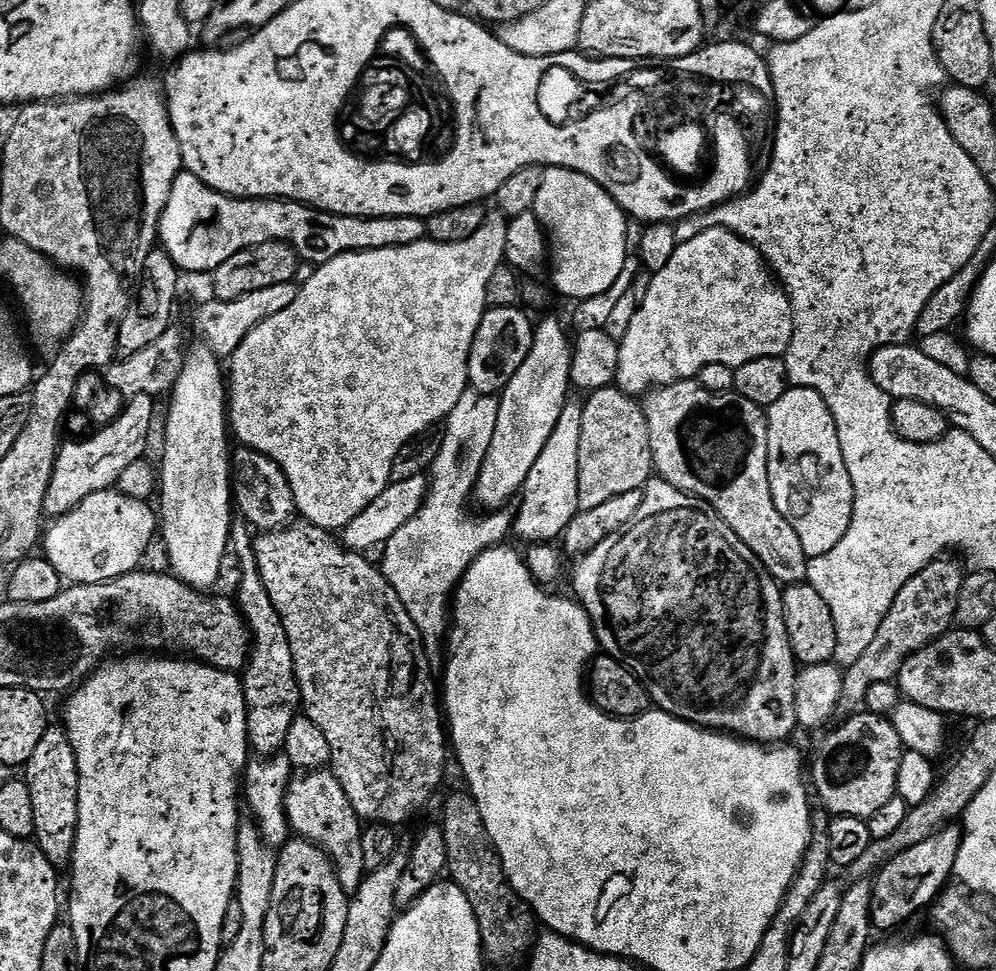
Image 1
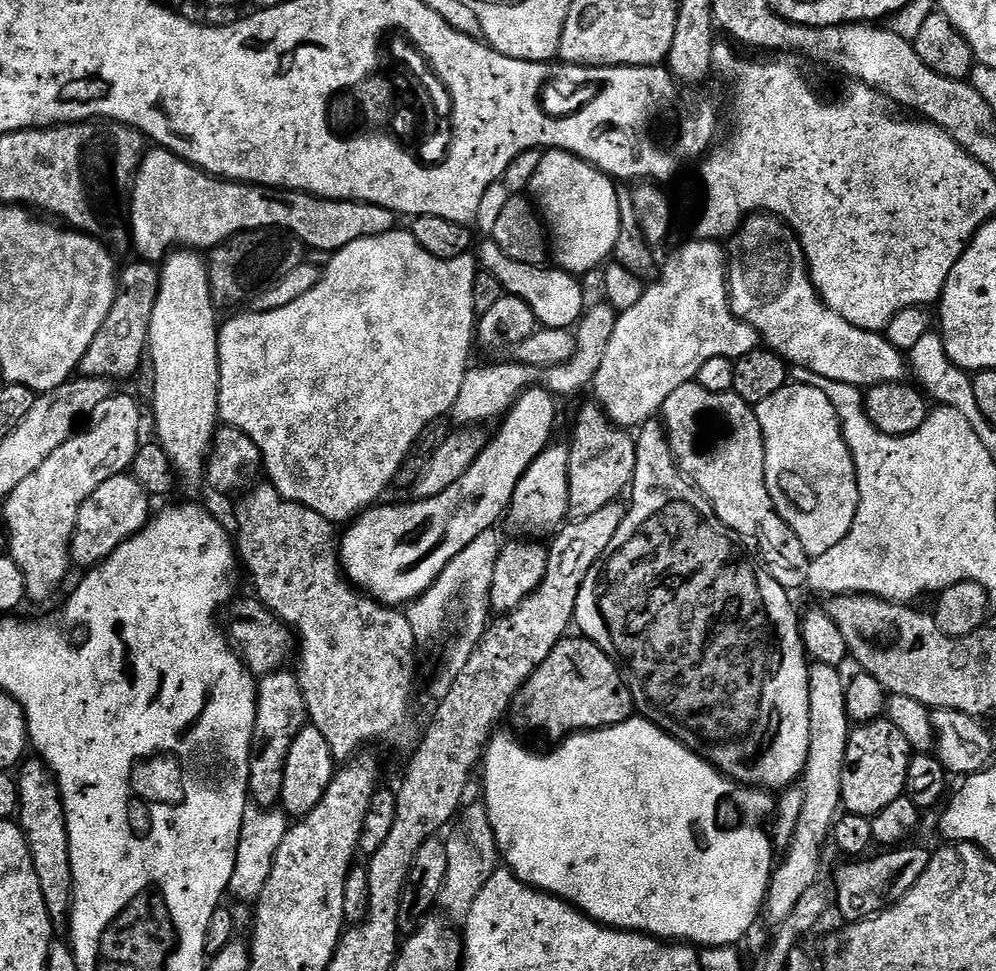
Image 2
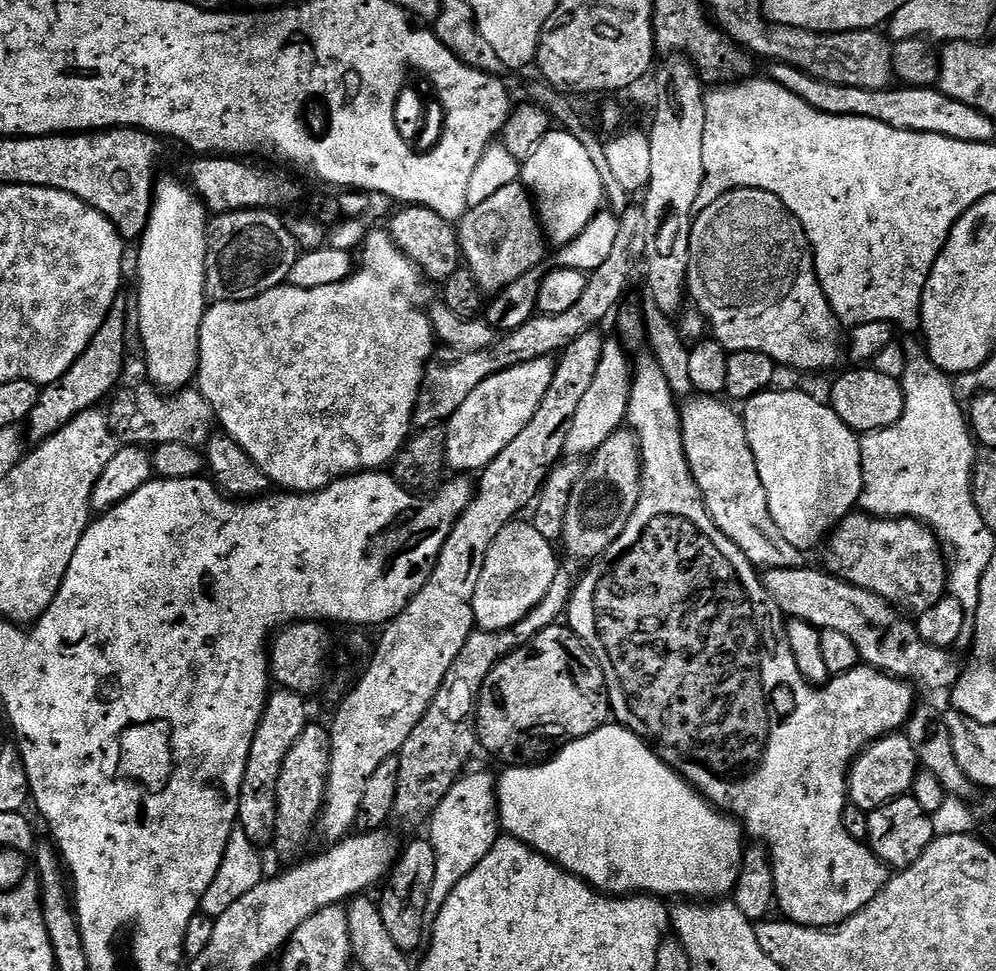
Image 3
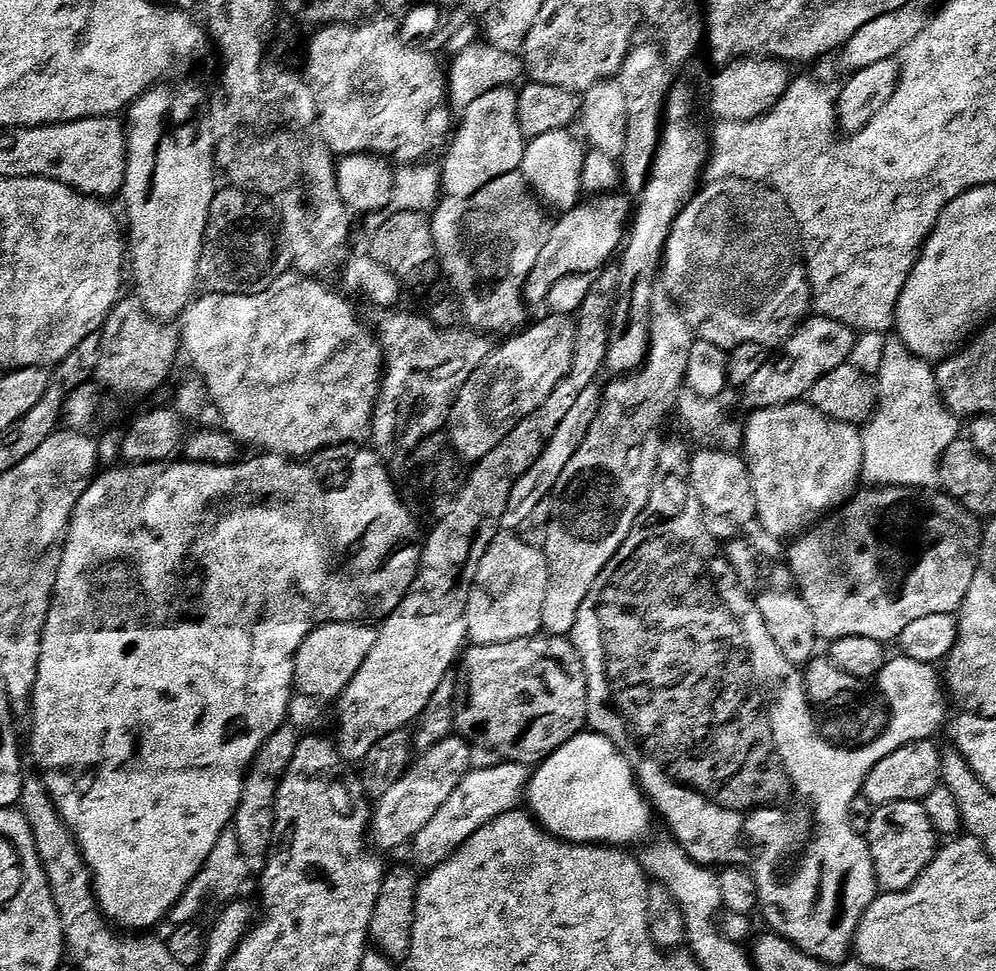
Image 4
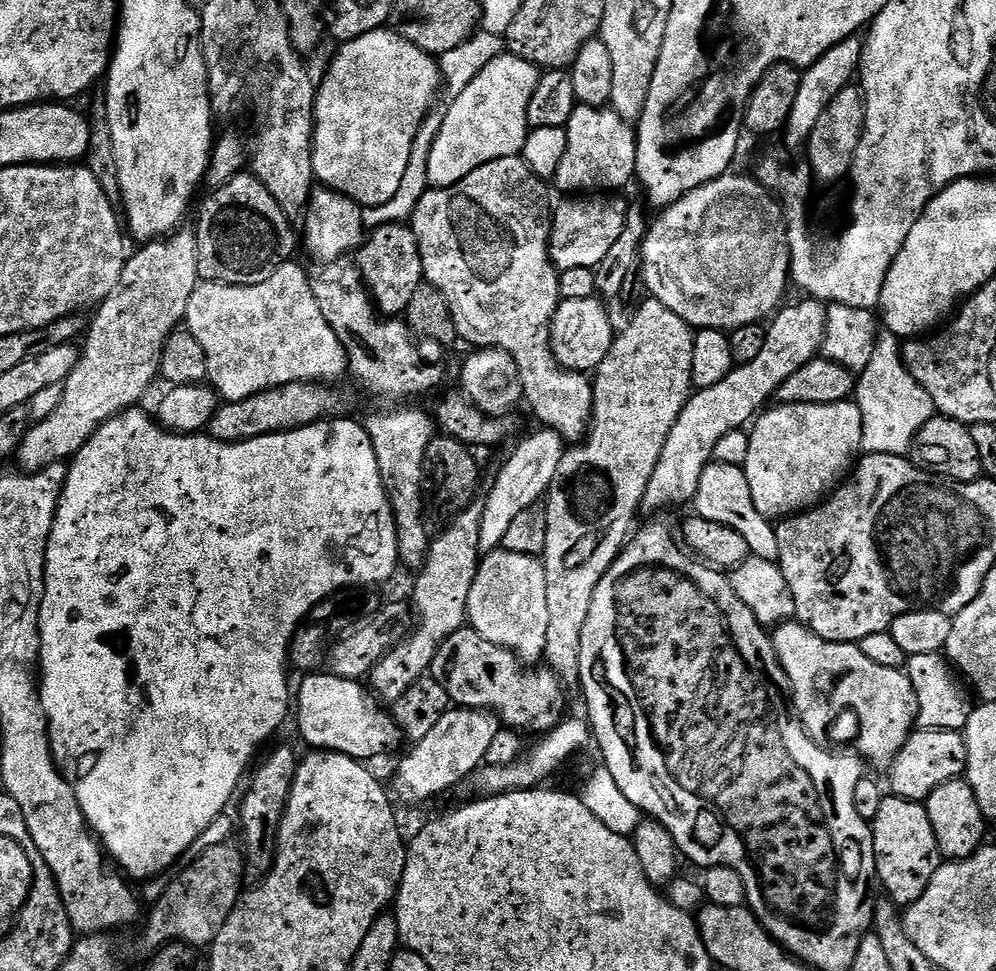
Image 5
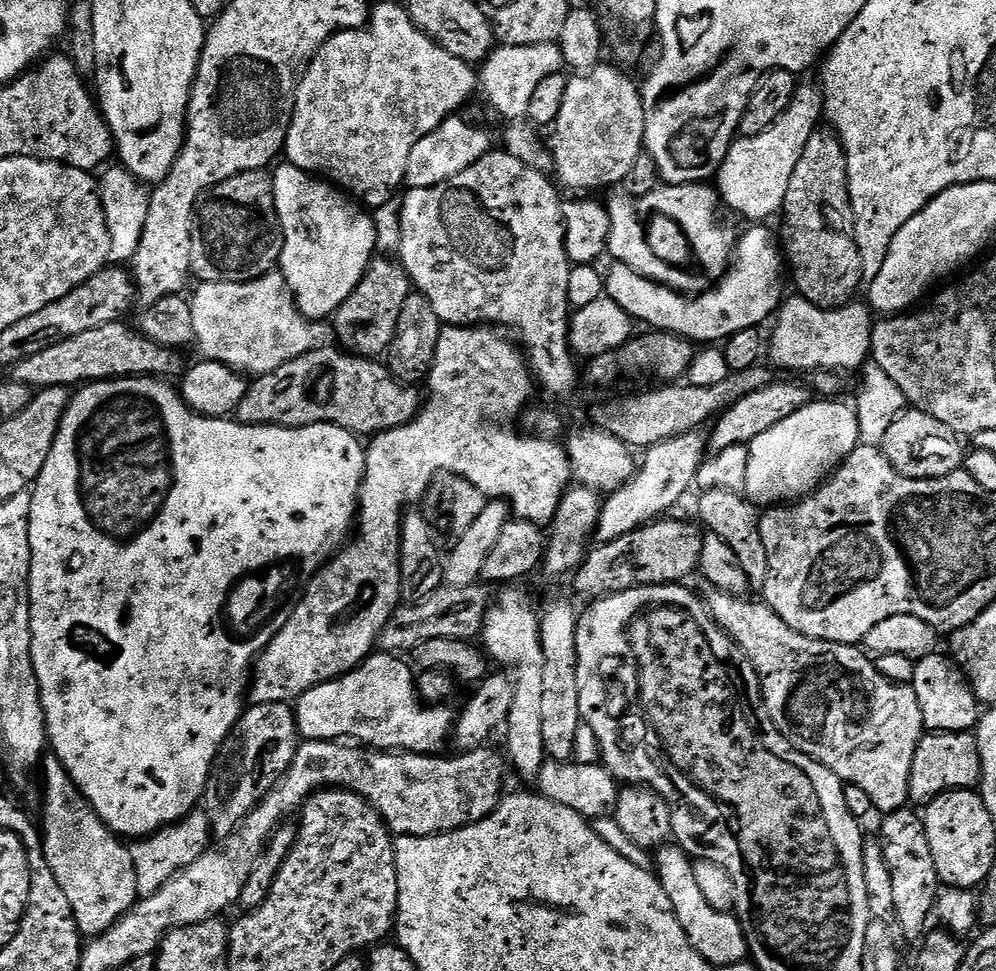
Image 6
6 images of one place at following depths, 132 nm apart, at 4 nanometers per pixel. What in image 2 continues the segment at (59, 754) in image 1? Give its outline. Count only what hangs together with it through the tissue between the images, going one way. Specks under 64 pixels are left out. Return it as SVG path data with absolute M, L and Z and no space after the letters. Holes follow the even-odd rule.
M30 758L21 763L17 784L20 792L18 823L27 838L31 861L34 862L39 888L46 902L48 915L59 918L71 909L73 892L72 863L69 858L69 836L65 820L64 803L60 788L47 764L39 758Z

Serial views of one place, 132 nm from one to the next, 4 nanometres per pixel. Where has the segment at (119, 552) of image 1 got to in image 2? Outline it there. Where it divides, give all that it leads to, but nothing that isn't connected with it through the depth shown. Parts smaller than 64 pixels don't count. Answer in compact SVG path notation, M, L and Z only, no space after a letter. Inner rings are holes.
M131 474L112 477L103 482L80 508L76 532L72 536L71 563L81 564L81 569L87 570L105 560L114 549L122 546L122 542L144 531L150 519L148 503L148 491Z

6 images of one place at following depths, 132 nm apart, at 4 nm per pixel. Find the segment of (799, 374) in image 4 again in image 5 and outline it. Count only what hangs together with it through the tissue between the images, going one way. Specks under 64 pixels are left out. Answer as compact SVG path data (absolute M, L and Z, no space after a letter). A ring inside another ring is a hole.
M804 298L801 304L790 304L781 307L771 317L772 329L767 329L766 346L762 346L754 362L733 367L732 372L718 382L718 386L693 391L689 396L682 414L678 414L678 422L666 438L666 446L662 446L662 456L658 458L650 478L650 486L646 486L642 505L644 514L654 514L663 508L676 508L687 500L688 503L695 501L698 482L708 469L714 446L718 446L718 442L732 432L741 431L745 427L743 424L747 425L769 403L767 400L775 397L776 391L792 374L798 374L802 366L821 355L824 347L825 305L811 298Z

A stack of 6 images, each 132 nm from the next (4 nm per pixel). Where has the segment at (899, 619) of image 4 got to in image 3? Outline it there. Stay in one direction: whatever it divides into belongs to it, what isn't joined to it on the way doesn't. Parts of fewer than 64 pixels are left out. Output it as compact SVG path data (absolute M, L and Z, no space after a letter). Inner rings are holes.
M856 515L845 516L827 541L826 568L831 575L878 594L904 614L925 612L945 599L950 584L950 568L944 565L945 549L931 528L919 520Z

